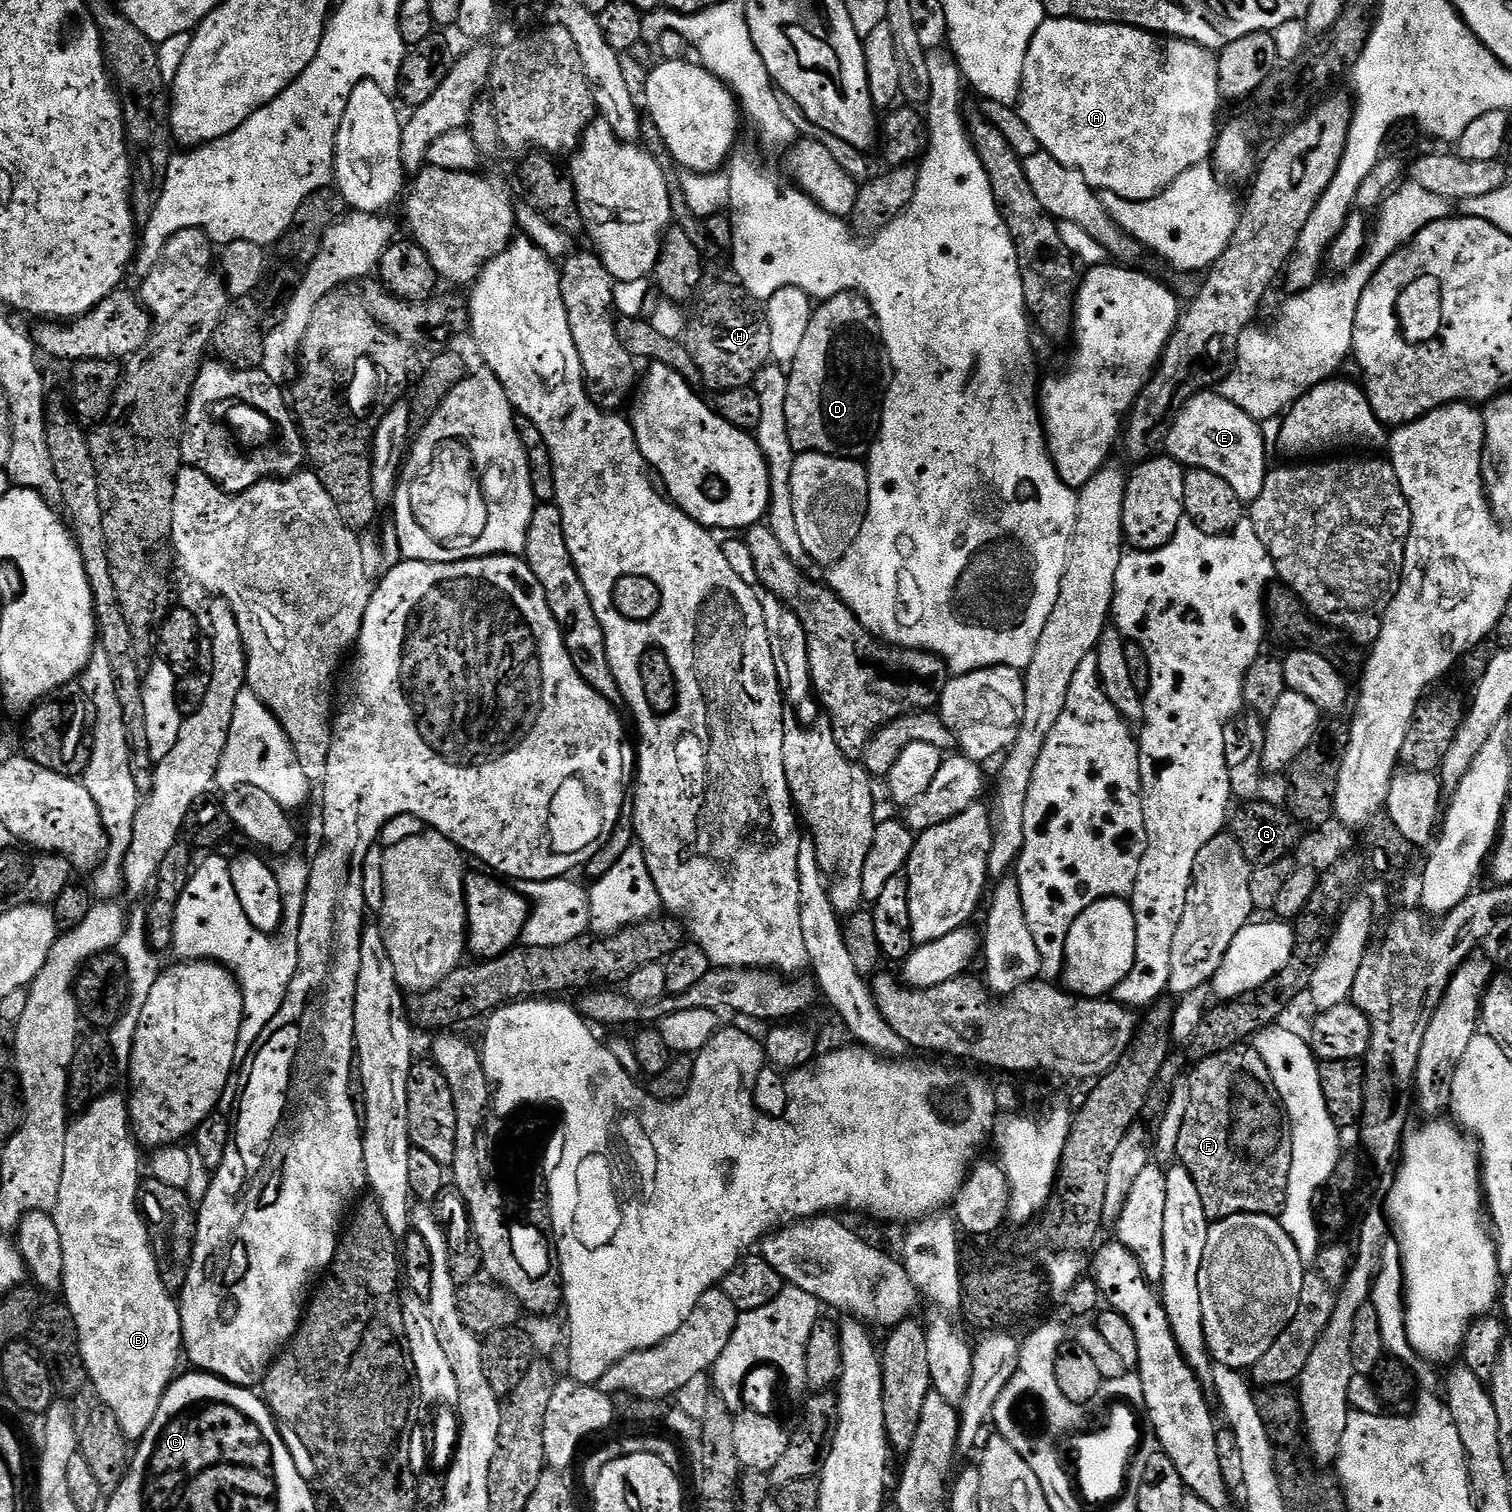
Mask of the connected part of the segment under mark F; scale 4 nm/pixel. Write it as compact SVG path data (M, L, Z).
M1241 1046L1208 1056L1193 1068L1196 1069L1192 1076L1187 1077L1190 1110L1186 1110L1186 1122L1182 1122L1182 1134L1178 1134L1176 1156L1194 1178L1209 1221L1225 1220L1238 1214L1271 1216L1279 1213L1288 1198L1292 1131L1266 1062L1262 1062L1255 1047Z

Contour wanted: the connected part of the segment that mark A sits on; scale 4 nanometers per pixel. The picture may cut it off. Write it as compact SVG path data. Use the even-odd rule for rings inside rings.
M1045 18L1030 42L1030 50L1026 50L1018 111L1030 134L1034 134L1037 145L1051 154L1055 160L1062 162L1062 166L1078 170L1092 188L1099 191L1113 191L1123 200L1154 200L1159 198L1175 180L1182 178L1182 174L1186 174L1194 166L1205 163L1213 155L1218 135L1216 111L1222 107L1216 57L1217 53L1213 49L1204 48L1192 40L1146 32L1142 28L1132 28L1129 24L1097 24L1071 18Z

